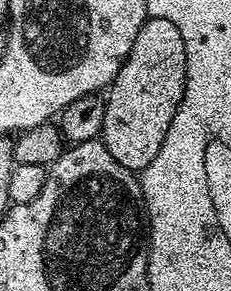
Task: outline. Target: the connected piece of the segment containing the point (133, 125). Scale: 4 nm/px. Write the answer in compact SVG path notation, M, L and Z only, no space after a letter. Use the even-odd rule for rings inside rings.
M147 18L105 96L100 141L124 169L140 173L152 165L156 153L160 153L160 145L164 145L164 137L168 137L168 125L176 117L185 88L186 50L180 29L172 21Z

